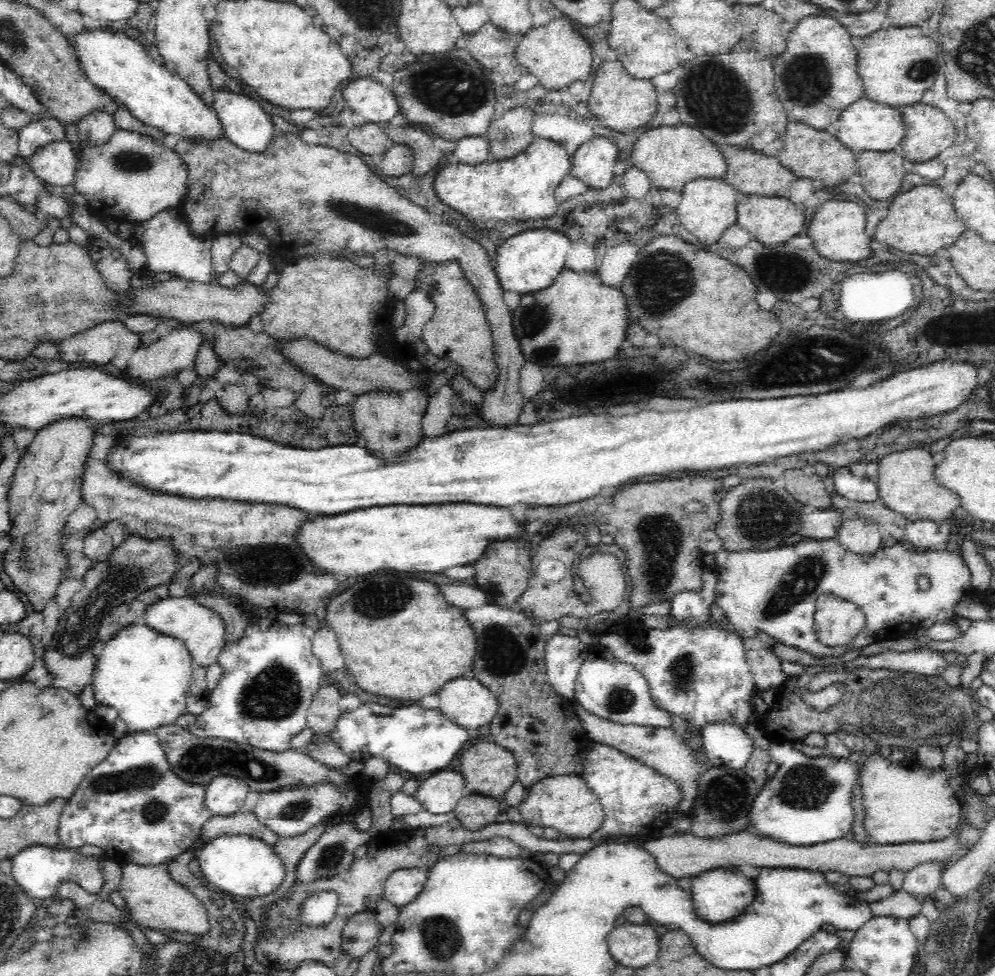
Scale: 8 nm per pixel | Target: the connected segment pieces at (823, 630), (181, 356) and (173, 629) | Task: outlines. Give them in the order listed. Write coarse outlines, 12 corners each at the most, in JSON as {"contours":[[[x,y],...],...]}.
{"contours":[[[820,594],[813,630],[827,647],[853,645],[864,613]],[[194,328],[170,329],[130,356],[127,380],[150,382],[193,368]],[[192,596],[166,597],[142,618],[184,641],[194,667],[217,662],[225,623]]]}

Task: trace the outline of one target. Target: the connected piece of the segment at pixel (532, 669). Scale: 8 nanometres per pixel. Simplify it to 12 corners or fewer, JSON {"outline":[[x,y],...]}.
{"outline":[[464,610],[488,724],[527,795],[583,776],[590,738],[548,680],[536,620]]}

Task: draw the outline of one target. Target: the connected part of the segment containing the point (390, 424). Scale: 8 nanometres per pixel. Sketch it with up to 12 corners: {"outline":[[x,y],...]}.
{"outline":[[427,390],[364,393],[353,423],[370,455],[393,459],[424,438]]}

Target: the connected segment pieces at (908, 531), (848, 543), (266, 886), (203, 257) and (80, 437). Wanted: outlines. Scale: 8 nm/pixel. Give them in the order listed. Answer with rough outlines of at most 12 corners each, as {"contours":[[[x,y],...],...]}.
{"contours":[[[908,521],[905,540],[923,549],[946,543],[950,526]],[[848,516],[839,543],[858,555],[873,555],[882,536],[875,524]],[[242,834],[198,852],[204,878],[250,900],[279,893],[273,846]],[[176,209],[137,224],[142,287],[161,272],[214,282],[212,238]],[[94,424],[42,427],[10,488],[2,569],[42,613],[69,569]]]}

